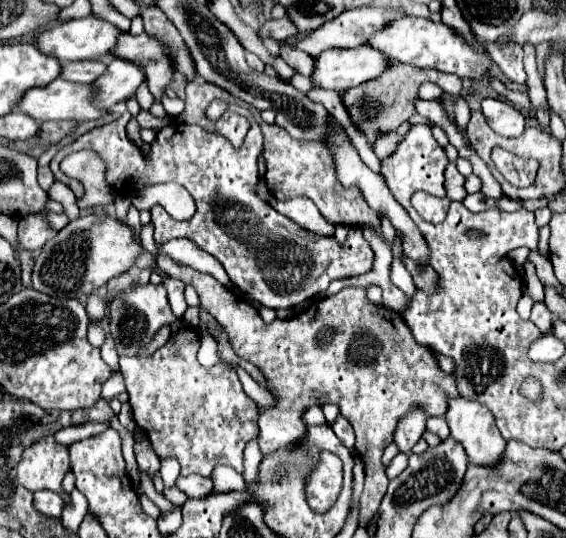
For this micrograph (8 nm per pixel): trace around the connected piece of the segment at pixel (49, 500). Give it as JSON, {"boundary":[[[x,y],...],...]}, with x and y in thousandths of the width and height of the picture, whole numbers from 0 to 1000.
{"boundary":[[[71,909],[60,916],[60,942],[85,961],[106,961],[106,954],[113,946],[113,928],[102,916]]]}

